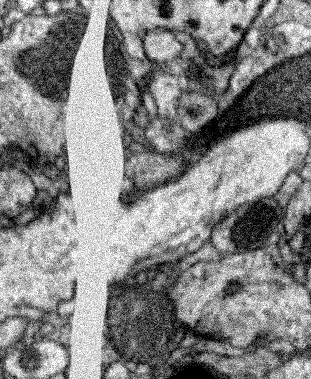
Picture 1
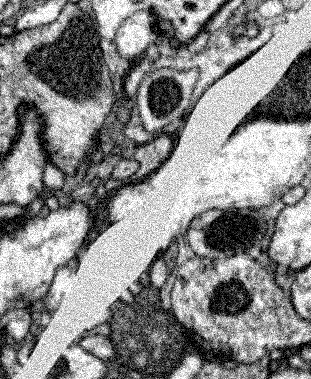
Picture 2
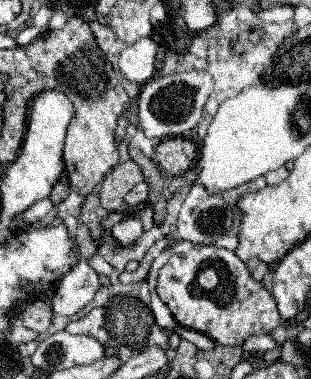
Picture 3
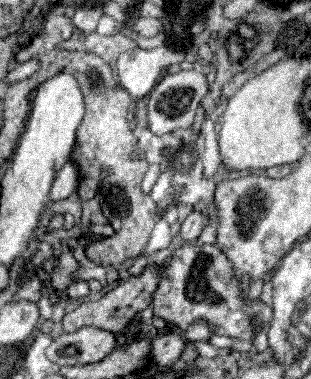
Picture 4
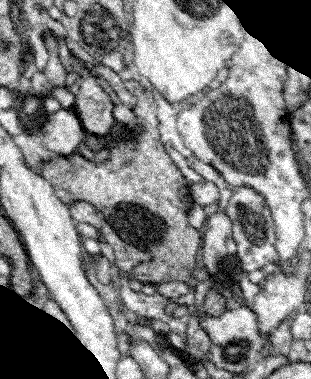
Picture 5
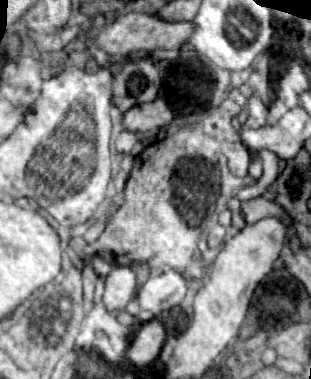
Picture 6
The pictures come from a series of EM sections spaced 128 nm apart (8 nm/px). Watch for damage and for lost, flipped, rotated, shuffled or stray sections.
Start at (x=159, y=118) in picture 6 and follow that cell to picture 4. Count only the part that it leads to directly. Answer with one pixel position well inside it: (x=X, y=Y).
(x=112, y=313)

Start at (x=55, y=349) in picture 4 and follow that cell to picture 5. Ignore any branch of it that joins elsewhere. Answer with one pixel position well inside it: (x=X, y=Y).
(x=238, y=344)

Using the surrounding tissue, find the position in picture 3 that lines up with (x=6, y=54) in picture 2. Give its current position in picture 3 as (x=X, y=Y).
(x=15, y=62)

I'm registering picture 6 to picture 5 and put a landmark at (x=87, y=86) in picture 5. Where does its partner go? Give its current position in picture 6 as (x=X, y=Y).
(x=107, y=304)

